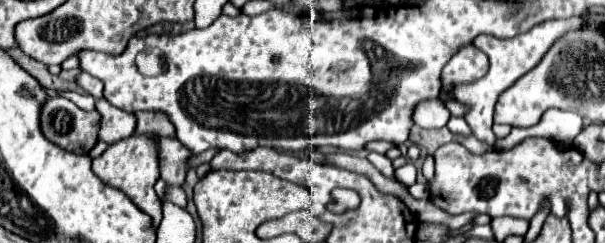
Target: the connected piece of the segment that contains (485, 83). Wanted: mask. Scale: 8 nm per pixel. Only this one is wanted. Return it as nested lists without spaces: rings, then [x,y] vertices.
[[[572,17],[568,21],[542,21],[542,23],[534,25],[528,33],[516,35],[512,39],[498,39],[494,35],[478,35],[474,39],[474,45],[488,55],[490,71],[484,79],[480,79],[478,83],[472,83],[470,87],[456,87],[454,97],[472,107],[464,119],[470,125],[470,131],[476,139],[480,139],[488,145],[496,143],[496,135],[492,133],[492,113],[494,113],[494,105],[498,101],[498,95],[502,91],[506,91],[508,87],[512,87],[532,67],[536,67],[538,59],[542,59],[542,55],[550,49],[550,43],[554,43],[554,39],[558,39],[558,35],[564,35],[570,27],[578,27],[578,23],[582,23],[580,17]]]

